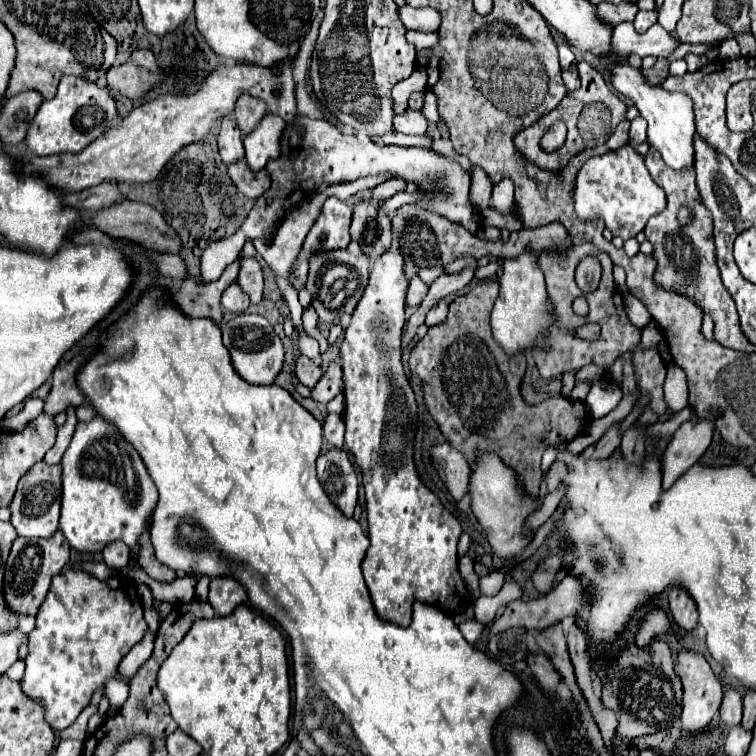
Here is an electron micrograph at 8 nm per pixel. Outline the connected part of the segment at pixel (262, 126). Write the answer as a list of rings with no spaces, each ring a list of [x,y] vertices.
[[[266,114],[260,124],[244,138],[246,162],[252,170],[262,170],[270,160],[280,156],[280,138],[286,122],[280,116]]]

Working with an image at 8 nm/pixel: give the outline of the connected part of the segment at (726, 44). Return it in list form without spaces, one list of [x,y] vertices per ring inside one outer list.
[[[727,38],[720,44],[718,48],[718,54],[724,59],[734,59],[740,57],[738,55],[737,41],[735,39]]]

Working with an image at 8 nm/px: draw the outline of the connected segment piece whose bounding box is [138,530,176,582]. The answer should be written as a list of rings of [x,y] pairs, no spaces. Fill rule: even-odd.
[[[146,530],[146,532],[140,536],[140,540],[138,540],[138,562],[140,562],[142,570],[144,570],[150,578],[154,578],[154,580],[158,580],[158,582],[172,582],[172,580],[176,578],[176,574],[174,574],[174,570],[172,570],[170,566],[160,564],[160,562],[156,560],[156,556],[154,556],[154,546],[152,546],[152,542],[150,542],[150,532],[148,532],[148,530]]]

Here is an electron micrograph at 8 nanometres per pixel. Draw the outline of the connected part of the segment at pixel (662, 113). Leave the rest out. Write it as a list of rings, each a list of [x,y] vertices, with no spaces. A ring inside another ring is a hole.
[[[620,62],[620,64],[612,66],[610,82],[622,96],[626,96],[634,102],[640,116],[648,122],[648,144],[652,144],[660,150],[662,160],[674,170],[692,166],[692,156],[694,156],[692,138],[696,132],[692,98],[682,92],[668,92],[660,86],[648,84],[646,76],[642,74],[642,68],[632,68],[628,62]]]

